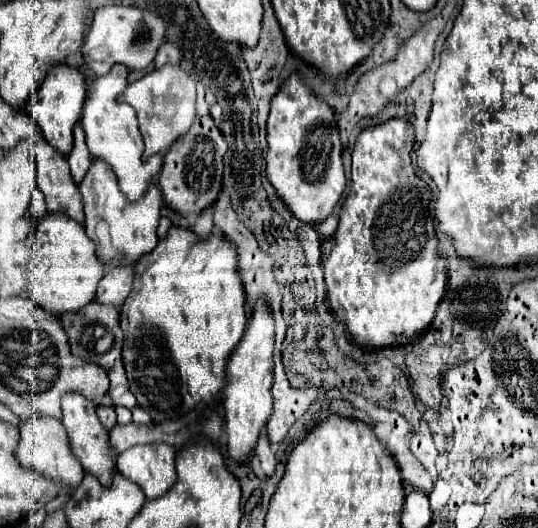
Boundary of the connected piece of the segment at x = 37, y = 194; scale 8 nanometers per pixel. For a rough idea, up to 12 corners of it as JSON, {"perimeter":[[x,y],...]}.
{"perimeter":[[35,186],[31,192],[29,212],[35,220],[45,218],[43,192]]}

